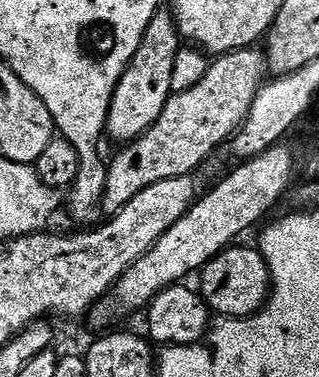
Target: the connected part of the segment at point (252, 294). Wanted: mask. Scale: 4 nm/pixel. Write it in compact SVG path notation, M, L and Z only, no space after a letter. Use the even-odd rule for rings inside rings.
M235 244L221 250L200 271L200 293L207 307L224 318L249 318L266 305L270 297L272 272L264 260L261 249Z

